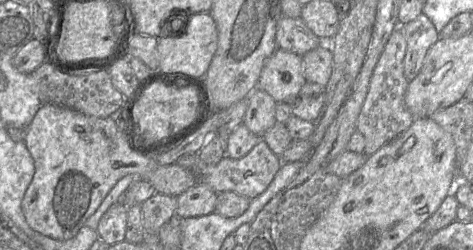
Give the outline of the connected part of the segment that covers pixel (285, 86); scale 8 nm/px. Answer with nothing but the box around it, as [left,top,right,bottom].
[257,48,306,102]

